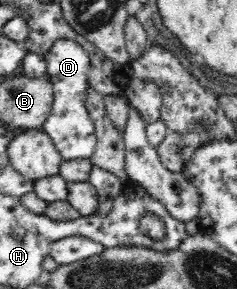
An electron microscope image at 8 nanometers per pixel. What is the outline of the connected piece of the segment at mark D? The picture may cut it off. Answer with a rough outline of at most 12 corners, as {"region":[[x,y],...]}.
{"region":[[56,40],[43,55],[54,100],[42,129],[63,161],[97,144],[85,107],[91,59]]}

